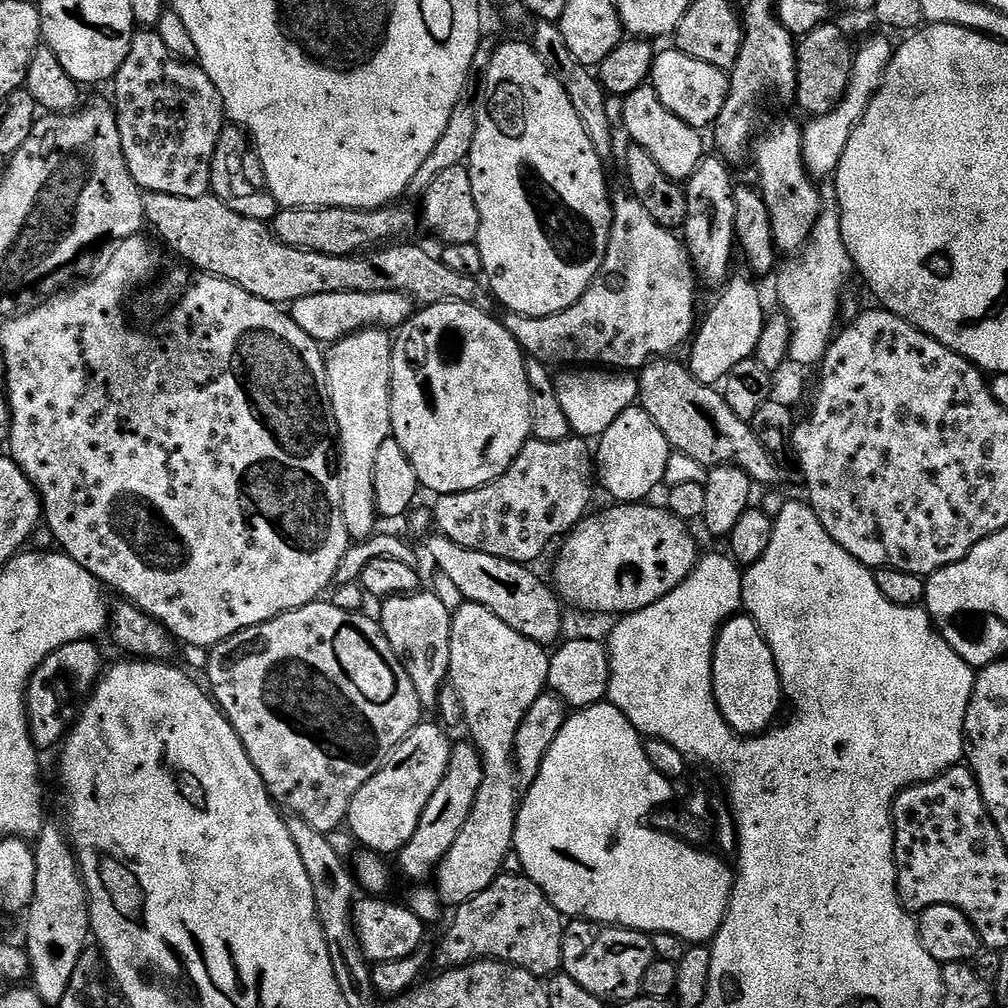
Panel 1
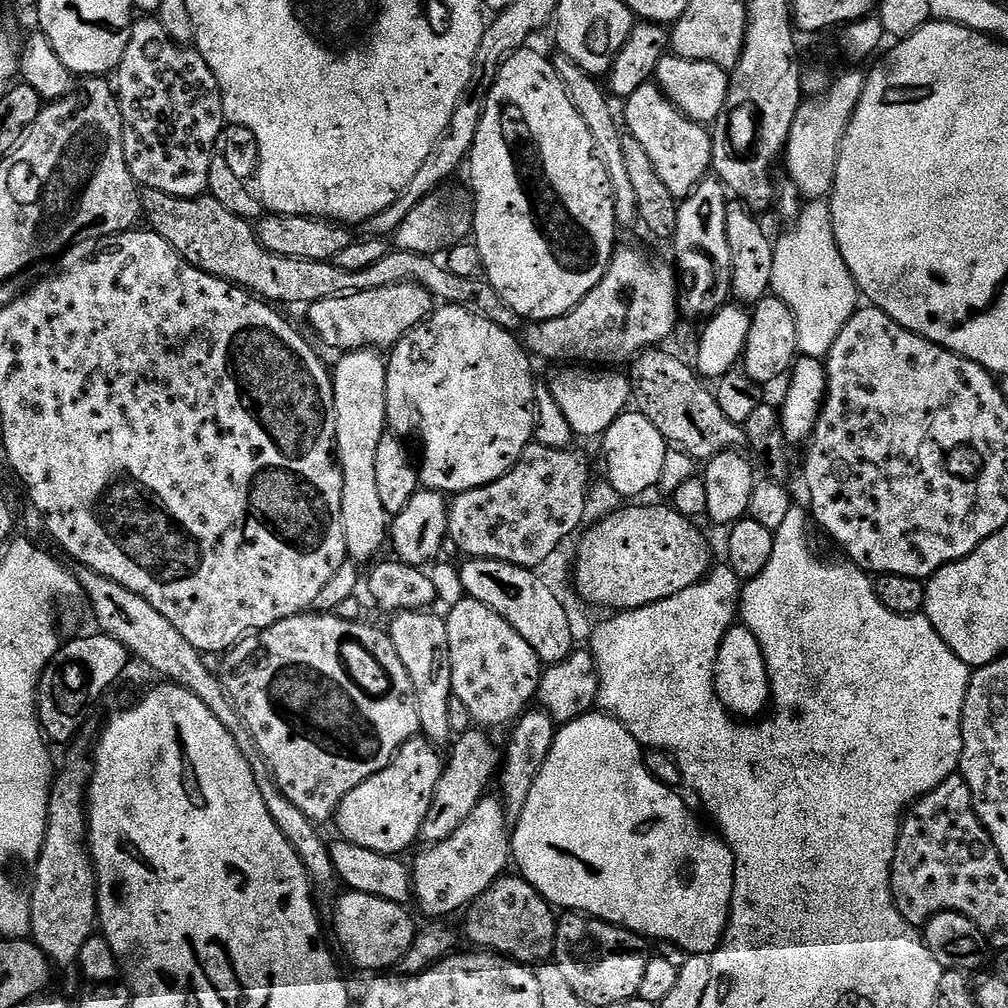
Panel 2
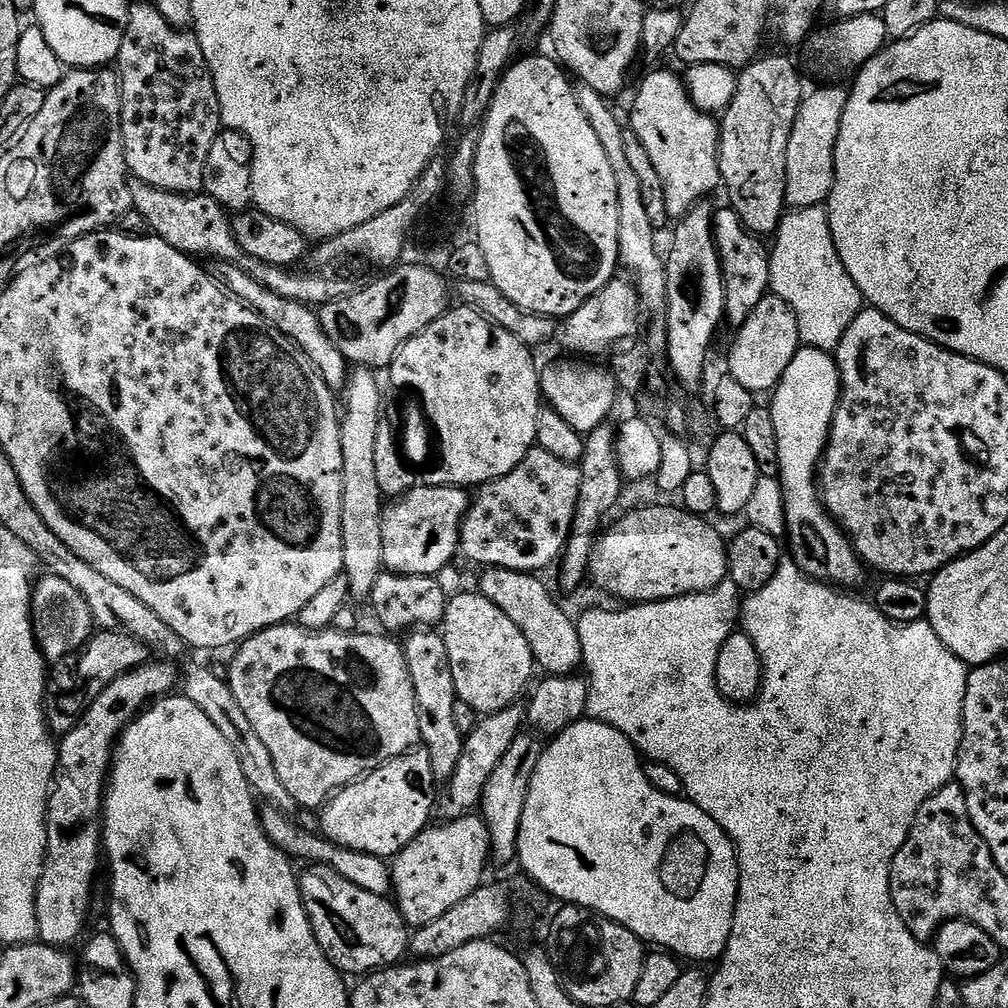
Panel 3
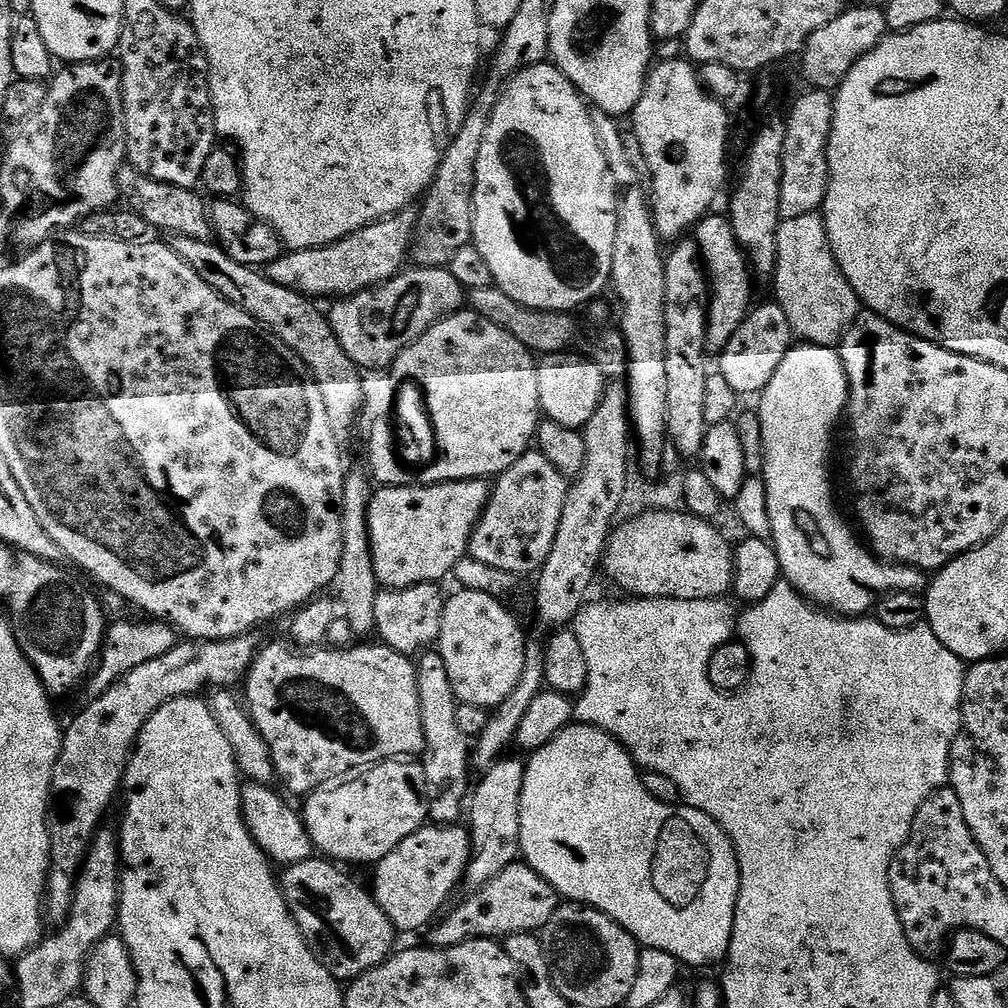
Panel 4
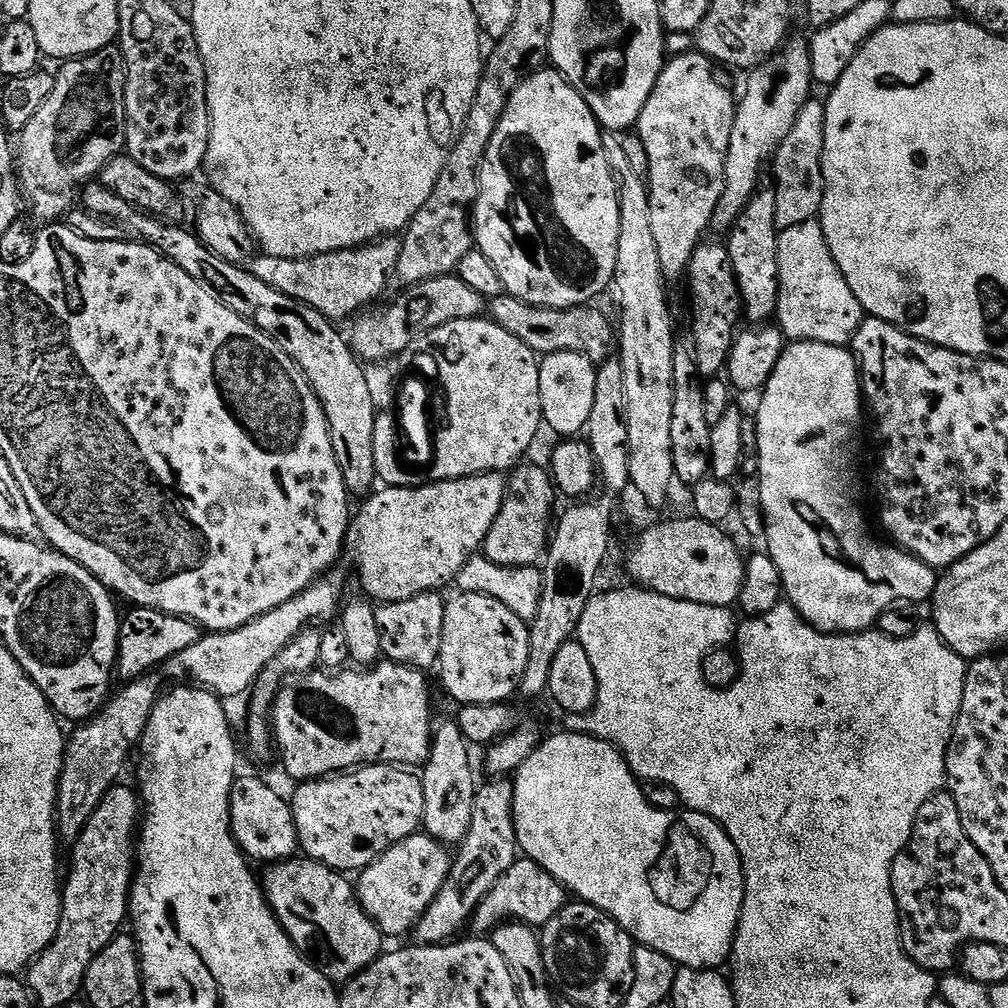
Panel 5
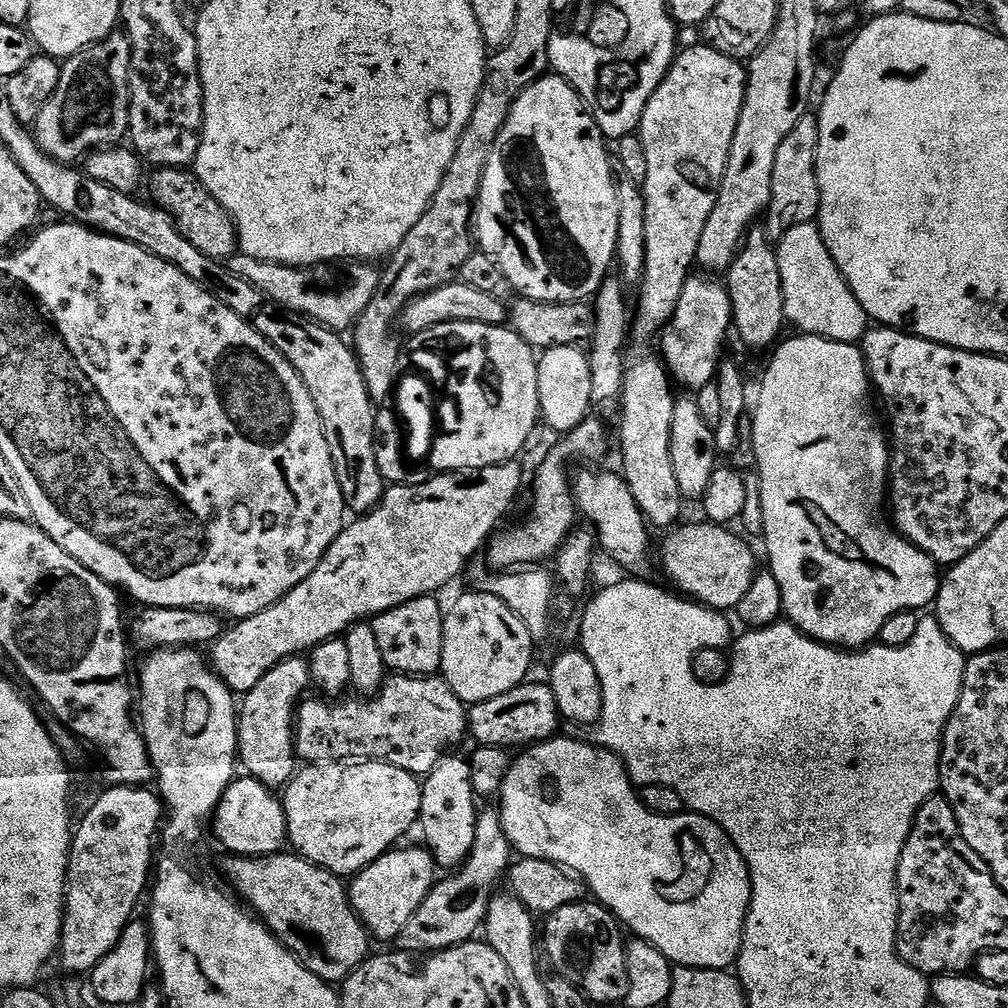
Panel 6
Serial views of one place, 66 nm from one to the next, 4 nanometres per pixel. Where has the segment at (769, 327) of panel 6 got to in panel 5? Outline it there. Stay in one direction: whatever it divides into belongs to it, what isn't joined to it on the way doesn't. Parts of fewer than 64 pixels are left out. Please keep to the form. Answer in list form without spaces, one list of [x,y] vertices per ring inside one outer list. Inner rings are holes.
[[[761,187],[756,197],[746,206],[746,210],[738,214],[734,226],[726,234],[726,247],[738,282],[742,312],[756,326],[771,321],[778,306],[778,237],[781,229],[776,227],[774,218],[775,201],[775,187]]]

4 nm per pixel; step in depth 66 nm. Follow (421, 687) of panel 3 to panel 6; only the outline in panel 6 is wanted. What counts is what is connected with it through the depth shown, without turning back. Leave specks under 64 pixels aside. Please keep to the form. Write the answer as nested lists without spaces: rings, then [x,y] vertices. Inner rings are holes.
[[[446,754],[434,766],[429,776],[422,780],[422,806],[418,821],[419,831],[424,831],[426,845],[437,865],[444,870],[459,869],[468,861],[470,850],[474,850],[474,830],[478,797],[471,782],[471,763],[456,754]]]

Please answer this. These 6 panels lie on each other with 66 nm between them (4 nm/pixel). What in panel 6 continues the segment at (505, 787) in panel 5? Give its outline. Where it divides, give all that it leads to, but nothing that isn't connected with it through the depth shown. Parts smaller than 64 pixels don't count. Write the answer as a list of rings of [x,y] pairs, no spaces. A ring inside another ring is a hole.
[[[481,807],[476,813],[474,850],[470,850],[468,861],[461,864],[458,870],[445,875],[448,876],[445,880],[444,877],[437,879],[430,894],[426,894],[422,906],[414,910],[414,918],[406,922],[398,938],[399,951],[409,954],[431,954],[473,939],[481,931],[488,907],[497,891],[496,883],[509,871],[513,856],[514,849],[506,838],[499,807]]]

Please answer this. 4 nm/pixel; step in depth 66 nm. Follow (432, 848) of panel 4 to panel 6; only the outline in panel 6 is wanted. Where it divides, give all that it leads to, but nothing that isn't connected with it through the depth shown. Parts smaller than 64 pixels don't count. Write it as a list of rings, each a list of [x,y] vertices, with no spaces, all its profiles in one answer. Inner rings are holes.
[[[400,846],[385,852],[370,866],[357,872],[348,888],[352,908],[358,914],[360,921],[364,923],[373,941],[395,941],[399,938],[406,922],[414,918],[414,910],[422,906],[426,894],[430,894],[430,890],[436,885],[438,879],[436,859],[427,847],[404,847]]]

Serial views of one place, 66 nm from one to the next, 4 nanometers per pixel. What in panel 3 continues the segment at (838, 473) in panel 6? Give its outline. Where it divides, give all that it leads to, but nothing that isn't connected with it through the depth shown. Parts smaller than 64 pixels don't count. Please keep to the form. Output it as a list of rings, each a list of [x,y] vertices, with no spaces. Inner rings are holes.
[[[801,347],[790,366],[786,367],[786,372],[782,374],[770,398],[772,432],[776,435],[776,464],[780,467],[778,479],[784,494],[786,544],[788,540],[789,546],[792,547],[791,559],[812,579],[852,590],[863,578],[864,572],[866,573],[865,565],[856,555],[856,550],[851,540],[845,536],[844,529],[824,509],[824,501],[820,499],[818,491],[818,469],[828,446],[828,432],[832,428],[832,419],[840,401],[840,371],[836,368],[835,359],[817,348]]]

